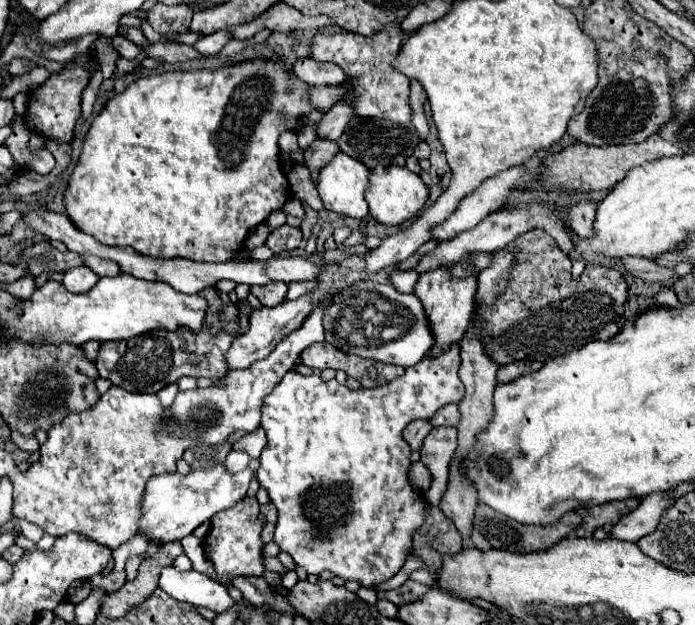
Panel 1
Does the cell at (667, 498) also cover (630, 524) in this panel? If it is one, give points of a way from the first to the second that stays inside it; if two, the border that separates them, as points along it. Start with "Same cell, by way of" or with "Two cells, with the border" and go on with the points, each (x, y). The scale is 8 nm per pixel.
Same cell, by way of (650, 513)

